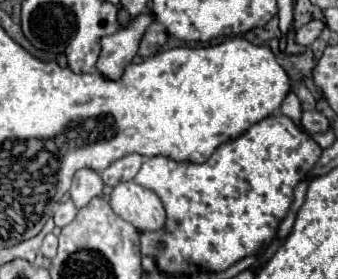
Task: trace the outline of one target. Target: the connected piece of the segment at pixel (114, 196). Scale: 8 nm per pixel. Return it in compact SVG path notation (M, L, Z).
M134 181L118 183L110 193L112 211L138 231L156 231L164 227L166 213L162 201Z

